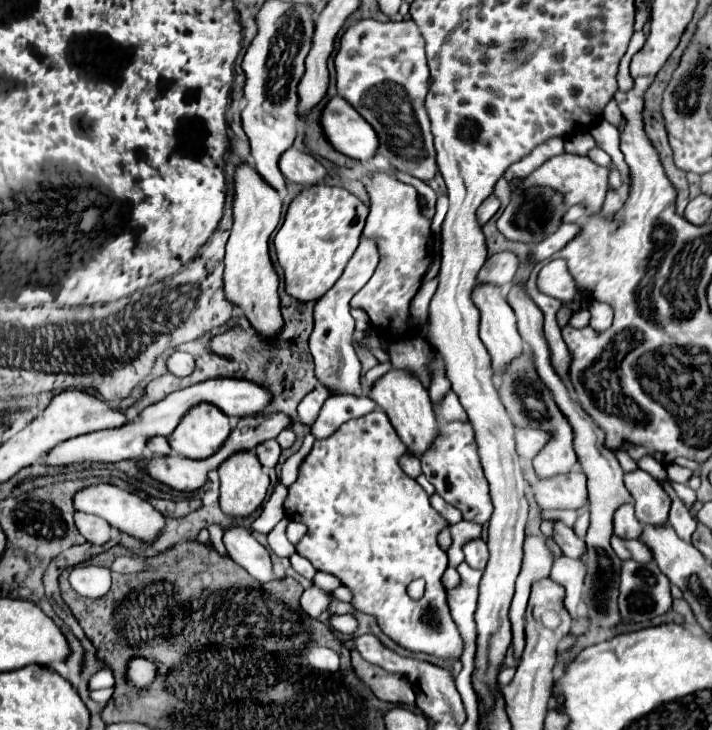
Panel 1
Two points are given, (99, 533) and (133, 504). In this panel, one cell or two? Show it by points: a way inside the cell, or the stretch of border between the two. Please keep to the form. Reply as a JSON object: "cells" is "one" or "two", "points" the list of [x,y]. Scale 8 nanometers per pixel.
{"cells":"two","points":[[75,511],[99,516],[106,520],[111,527]]}

